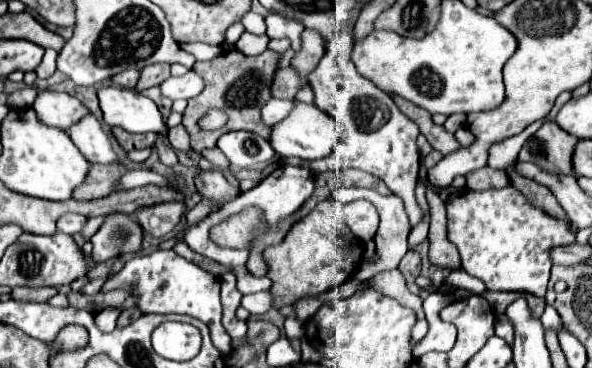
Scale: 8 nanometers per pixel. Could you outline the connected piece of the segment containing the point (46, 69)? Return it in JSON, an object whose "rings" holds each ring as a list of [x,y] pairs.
{"rings":[[[46,49],[44,59],[42,59],[42,63],[38,65],[38,69],[36,69],[36,75],[38,75],[40,79],[48,79],[48,77],[56,71],[56,59],[58,59],[58,51]]]}

